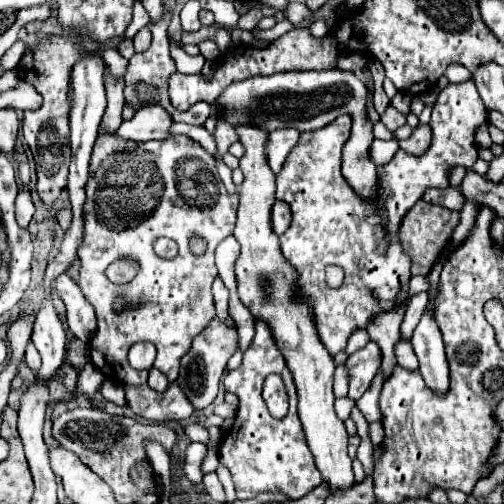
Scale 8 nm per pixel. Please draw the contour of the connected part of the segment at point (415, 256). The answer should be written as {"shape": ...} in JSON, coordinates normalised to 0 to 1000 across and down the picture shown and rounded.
{"shape":[[[837,397],[802,429],[798,448],[794,448],[794,476],[798,476],[802,500],[817,512],[817,544],[849,548],[849,540],[857,536],[873,500],[881,496],[885,480],[893,480],[905,444],[909,444],[905,421],[893,421],[889,413],[849,405],[849,401],[837,401]]]}

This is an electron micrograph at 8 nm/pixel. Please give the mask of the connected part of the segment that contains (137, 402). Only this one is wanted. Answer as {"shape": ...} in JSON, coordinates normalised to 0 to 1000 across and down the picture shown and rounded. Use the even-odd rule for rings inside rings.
{"shape":[[[349,758],[337,762],[329,778],[310,778],[292,760],[276,766],[246,764],[246,778],[250,802],[262,810],[262,817],[298,837],[369,833],[385,817],[381,802]]]}

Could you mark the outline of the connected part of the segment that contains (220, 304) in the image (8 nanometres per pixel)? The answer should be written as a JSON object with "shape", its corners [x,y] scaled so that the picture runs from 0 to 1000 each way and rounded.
{"shape":[[[437,552],[425,556],[421,579],[425,579],[425,599],[429,599],[429,631],[444,639],[448,647],[456,647],[460,655],[468,655],[468,639],[452,623],[452,575]]]}

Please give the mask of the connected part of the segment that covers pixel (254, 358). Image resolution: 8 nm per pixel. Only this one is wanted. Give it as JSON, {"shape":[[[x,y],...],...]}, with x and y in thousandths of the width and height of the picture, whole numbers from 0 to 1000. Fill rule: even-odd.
{"shape":[[[520,631],[504,635],[504,655],[504,675],[484,698],[480,722],[444,746],[448,778],[464,778],[476,790],[476,806],[460,853],[452,853],[433,885],[437,921],[460,937],[472,992],[496,992],[520,976],[556,976],[567,980],[567,988],[575,992],[591,992],[619,976],[627,964],[635,964],[639,944],[631,940],[623,909],[603,873],[603,857],[587,821],[587,766],[567,726],[567,714],[552,694],[532,643],[520,639]],[[532,742],[560,742],[571,770],[575,813],[563,833],[540,829],[520,794],[520,758]]]}

